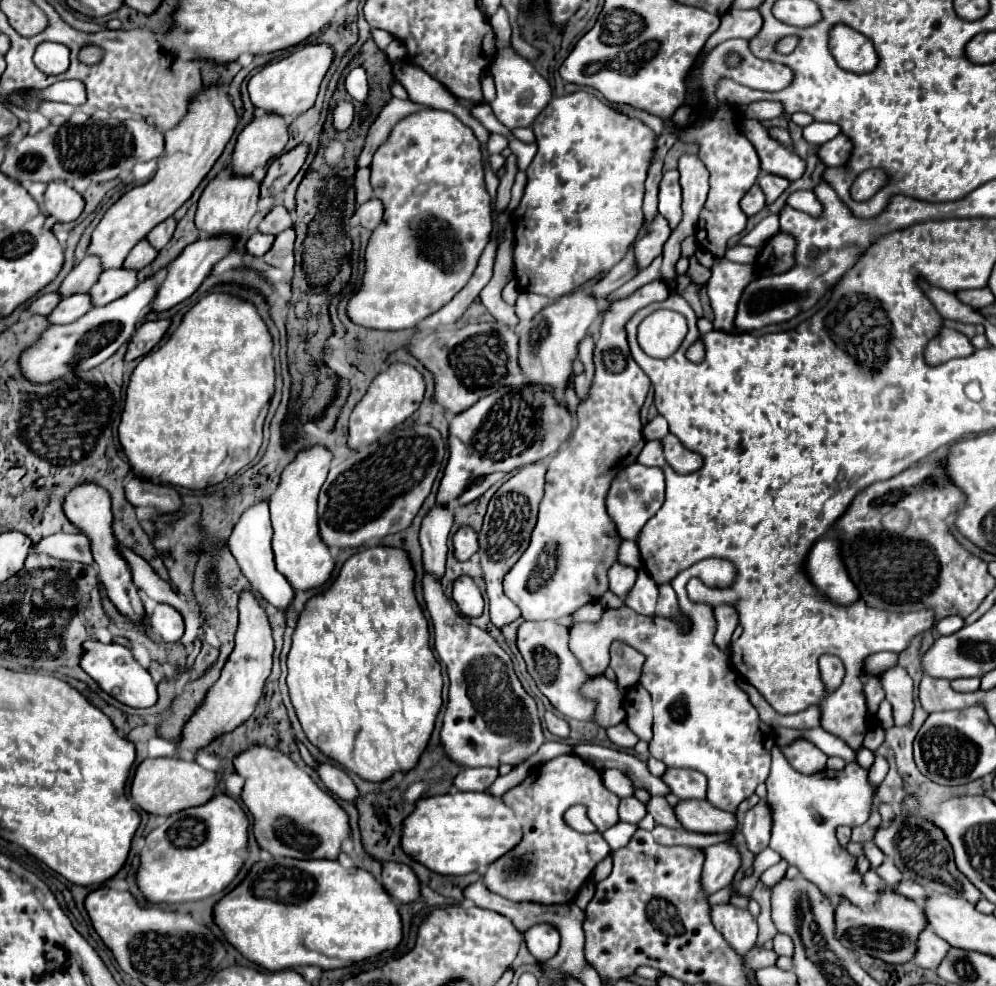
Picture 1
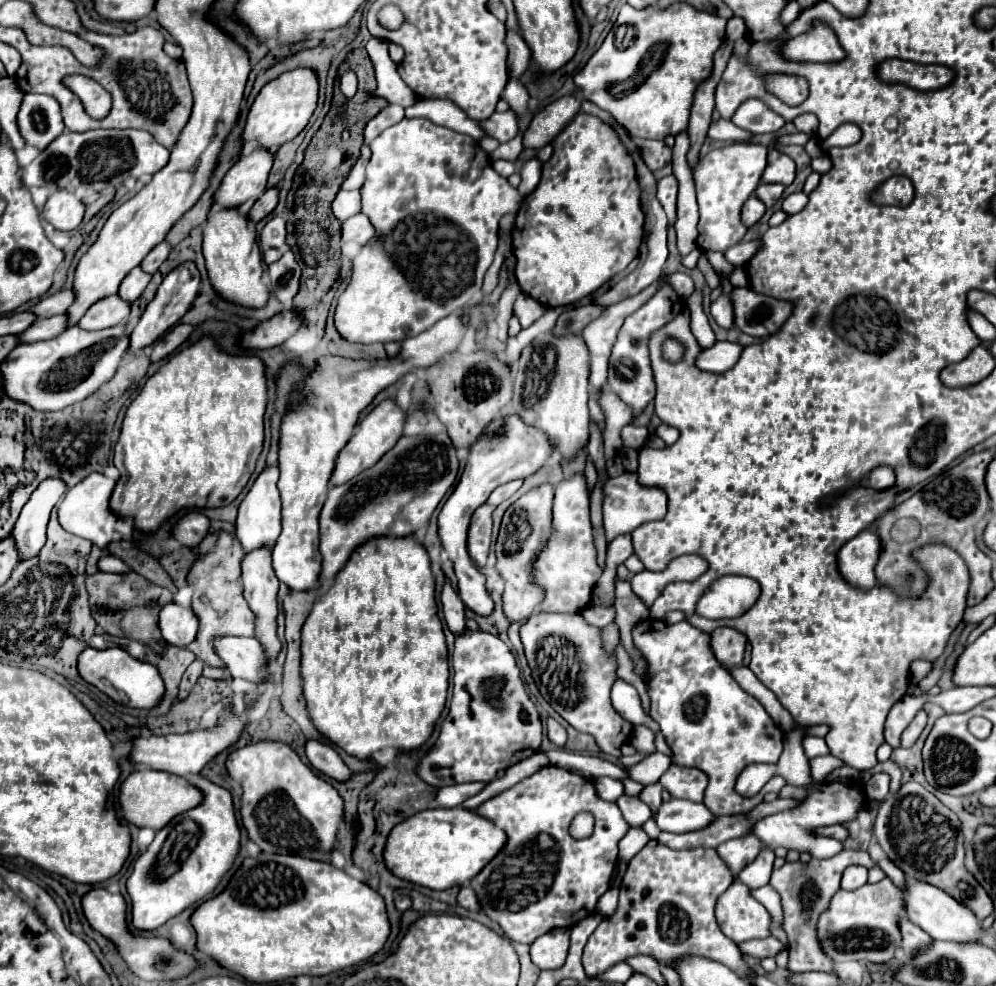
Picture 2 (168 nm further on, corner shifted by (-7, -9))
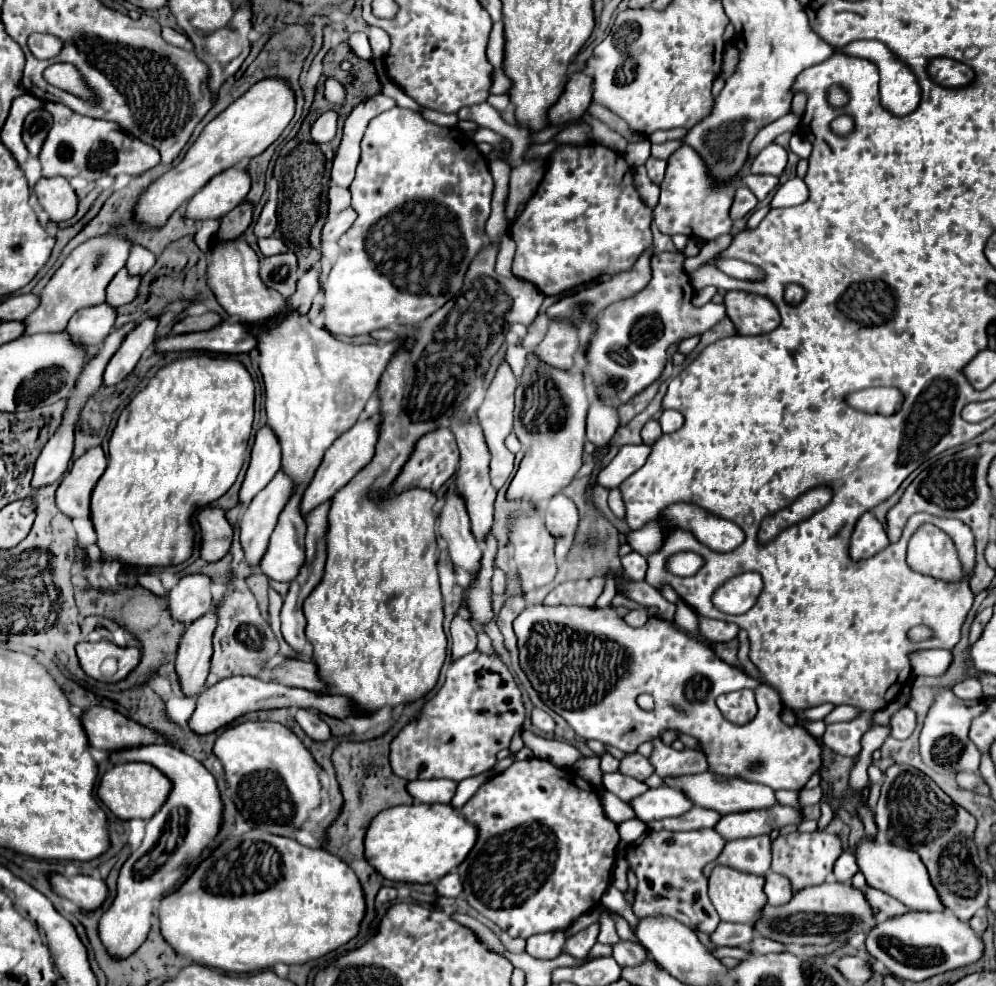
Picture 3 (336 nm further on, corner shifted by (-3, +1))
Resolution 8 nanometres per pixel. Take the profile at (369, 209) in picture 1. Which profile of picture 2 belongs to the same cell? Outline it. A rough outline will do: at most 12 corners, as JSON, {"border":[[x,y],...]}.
{"border":[[364,213],[342,223],[342,243],[366,245],[374,227]]}

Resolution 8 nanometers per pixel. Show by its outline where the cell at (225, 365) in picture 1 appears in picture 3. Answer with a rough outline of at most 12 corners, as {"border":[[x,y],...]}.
{"border":[[176,359],[120,413],[90,503],[108,561],[186,561],[244,465],[254,381]]}

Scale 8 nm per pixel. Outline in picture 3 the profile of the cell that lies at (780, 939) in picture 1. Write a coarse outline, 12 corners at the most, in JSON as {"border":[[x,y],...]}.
{"border":[[720,923],[714,937],[718,947],[748,947],[752,925]]}

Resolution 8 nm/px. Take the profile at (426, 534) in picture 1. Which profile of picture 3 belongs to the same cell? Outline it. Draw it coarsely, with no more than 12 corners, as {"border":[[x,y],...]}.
{"border":[[464,613],[450,623],[452,659],[476,649],[476,633]]}

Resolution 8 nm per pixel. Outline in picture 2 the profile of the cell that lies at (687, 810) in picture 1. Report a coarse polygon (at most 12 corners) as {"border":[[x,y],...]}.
{"border":[[670,799],[652,819],[660,831],[688,833],[712,821],[704,803]]}

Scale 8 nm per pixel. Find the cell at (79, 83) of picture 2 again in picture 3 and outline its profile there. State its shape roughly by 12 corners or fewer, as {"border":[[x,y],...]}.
{"border":[[54,63],[44,71],[50,85],[80,99],[90,97],[86,79],[72,63]]}

